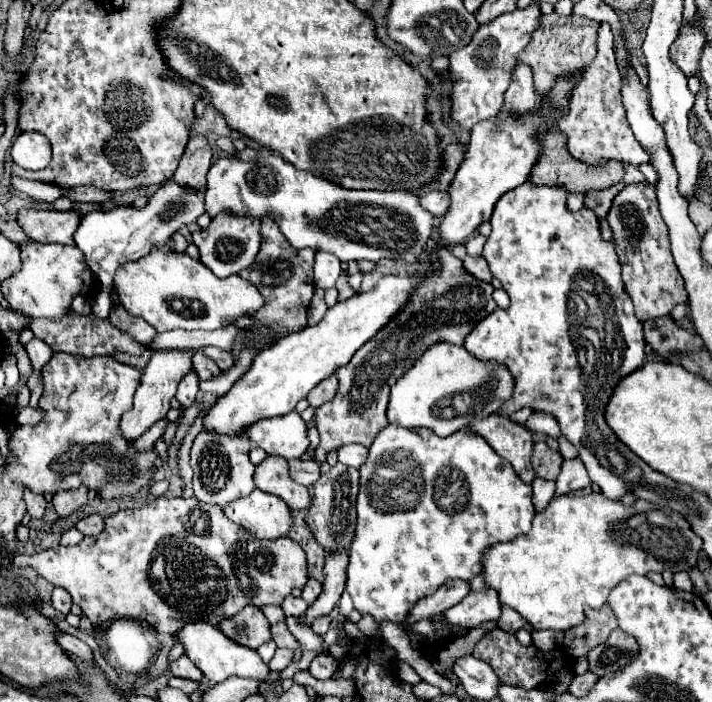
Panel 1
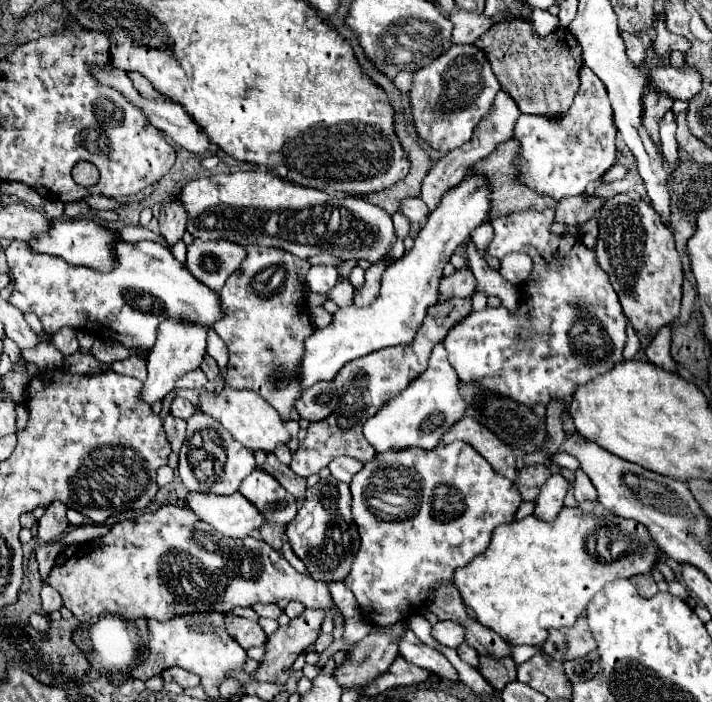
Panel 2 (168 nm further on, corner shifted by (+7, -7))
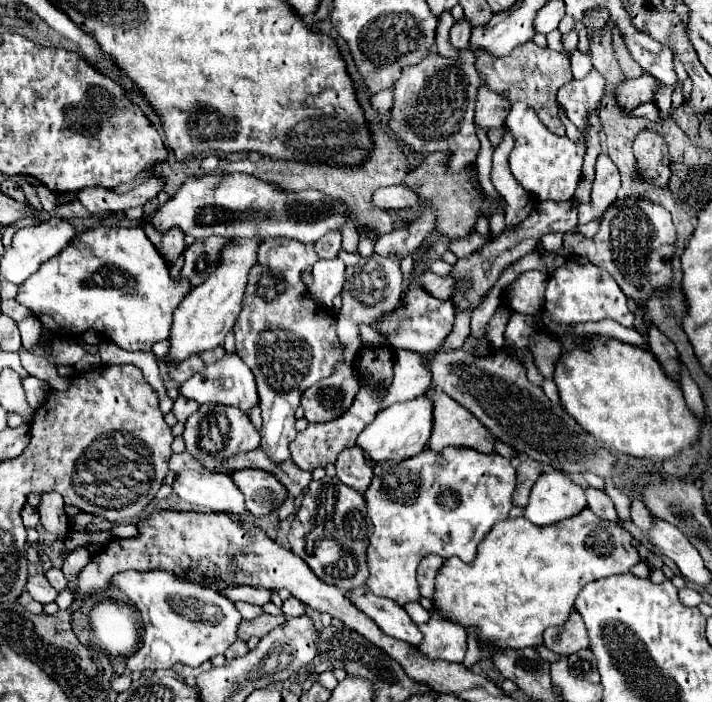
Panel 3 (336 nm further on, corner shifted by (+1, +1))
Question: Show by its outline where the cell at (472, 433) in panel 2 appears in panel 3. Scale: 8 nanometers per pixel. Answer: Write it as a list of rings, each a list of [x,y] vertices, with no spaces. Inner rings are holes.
[[[428,388],[426,396],[434,406],[432,436],[428,440],[430,450],[442,452],[446,446],[464,446],[486,454],[494,452],[494,436],[466,408],[460,408],[440,388]]]

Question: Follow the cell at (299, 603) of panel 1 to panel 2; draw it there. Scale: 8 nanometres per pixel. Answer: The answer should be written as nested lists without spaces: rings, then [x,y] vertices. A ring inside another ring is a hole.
[[[256,604],[254,610],[258,612],[258,616],[262,616],[262,618],[272,618],[272,620],[278,620],[278,618],[284,614],[284,610],[278,608],[276,604]]]

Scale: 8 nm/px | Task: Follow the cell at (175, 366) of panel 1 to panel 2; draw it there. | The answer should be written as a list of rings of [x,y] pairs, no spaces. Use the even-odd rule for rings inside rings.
[[[164,320],[158,328],[158,338],[154,348],[148,352],[148,378],[142,386],[140,400],[146,404],[154,404],[158,400],[164,400],[168,392],[174,390],[176,380],[182,378],[186,372],[196,370],[202,362],[202,356],[206,354],[206,332],[208,328],[196,326],[196,324],[182,324],[182,322],[172,322]]]

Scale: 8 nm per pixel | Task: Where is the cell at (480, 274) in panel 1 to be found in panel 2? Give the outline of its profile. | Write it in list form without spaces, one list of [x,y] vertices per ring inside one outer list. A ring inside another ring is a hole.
[[[464,268],[464,270],[456,270],[454,274],[442,278],[440,298],[442,300],[452,298],[452,296],[466,298],[466,296],[472,296],[474,290],[476,290],[476,278],[470,268]]]

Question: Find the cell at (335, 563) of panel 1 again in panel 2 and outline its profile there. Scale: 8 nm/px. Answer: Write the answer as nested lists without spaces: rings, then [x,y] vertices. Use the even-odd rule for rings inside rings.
[[[308,608],[290,620],[288,626],[278,628],[266,642],[266,656],[256,672],[256,680],[270,682],[278,672],[290,668],[296,656],[318,638],[324,618],[326,612],[322,608]]]

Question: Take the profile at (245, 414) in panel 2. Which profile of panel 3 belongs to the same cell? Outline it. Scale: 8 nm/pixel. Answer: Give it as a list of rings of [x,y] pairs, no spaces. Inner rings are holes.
[[[226,352],[222,356],[222,360],[218,360],[216,364],[206,364],[202,372],[196,372],[192,378],[182,382],[178,392],[180,392],[180,396],[196,400],[198,404],[206,404],[206,402],[230,404],[230,406],[242,408],[244,412],[250,412],[250,408],[258,404],[258,392],[256,392],[254,376],[252,376],[250,368],[240,360],[240,356],[236,352],[232,352],[232,354]]]

